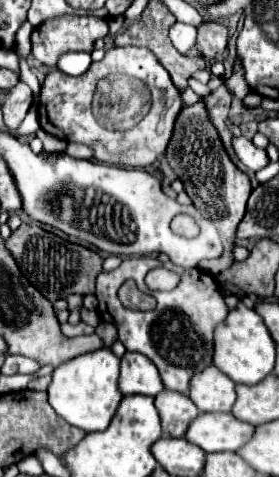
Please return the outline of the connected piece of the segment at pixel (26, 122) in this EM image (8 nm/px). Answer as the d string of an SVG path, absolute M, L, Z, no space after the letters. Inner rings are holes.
M33 88L33 95L35 97L35 100L33 102L33 105L29 109L27 116L22 121L22 127L20 127L18 135L30 135L32 133L36 133L40 128L38 113L36 109L34 109L34 106L36 106L36 100L38 103L37 98L39 97L40 89L41 88Z

